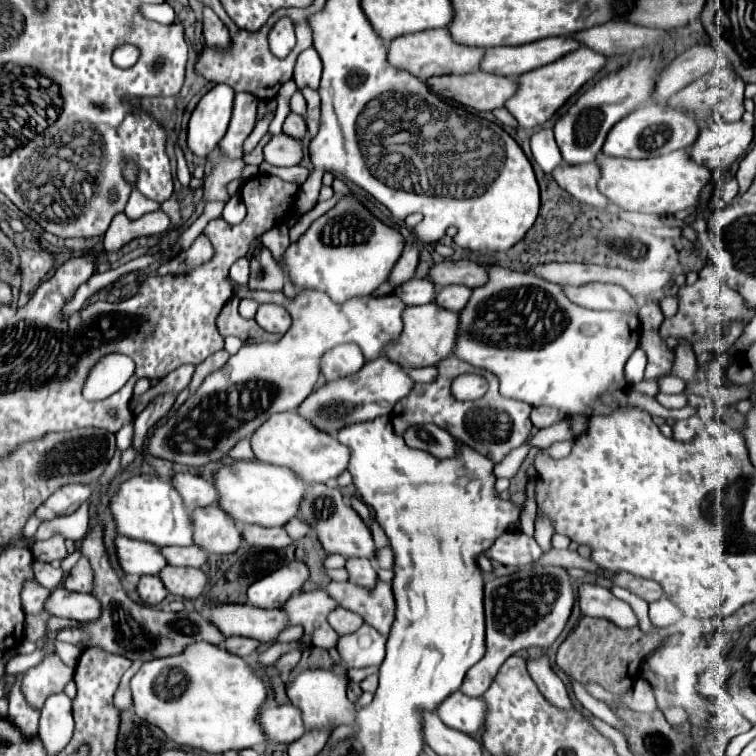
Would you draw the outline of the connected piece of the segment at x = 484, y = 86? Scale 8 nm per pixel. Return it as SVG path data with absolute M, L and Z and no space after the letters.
M481 69L467 75L431 77L427 79L427 85L437 95L463 103L475 111L495 111L505 107L507 99L511 99L519 89L515 79L485 73Z

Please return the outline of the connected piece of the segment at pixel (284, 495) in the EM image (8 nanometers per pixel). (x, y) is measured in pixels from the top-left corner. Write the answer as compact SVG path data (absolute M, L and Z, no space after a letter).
M235 461L233 465L225 465L213 475L213 481L215 487L219 487L219 507L223 507L223 511L227 511L241 525L259 523L263 527L285 525L297 517L301 501L309 489L309 483L291 469L261 461Z

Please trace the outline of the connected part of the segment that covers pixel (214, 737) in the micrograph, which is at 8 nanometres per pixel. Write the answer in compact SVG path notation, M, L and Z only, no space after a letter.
M193 643L183 655L147 661L131 679L131 693L135 713L161 727L179 745L225 753L229 749L241 751L267 743L267 735L259 723L267 685L241 657L223 647Z

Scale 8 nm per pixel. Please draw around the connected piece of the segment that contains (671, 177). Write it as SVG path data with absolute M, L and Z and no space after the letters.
M679 149L675 153L653 157L653 159L611 159L603 153L597 155L601 167L599 191L607 195L615 205L625 211L655 213L655 215L675 215L683 209L697 207L705 185L711 183L713 175L705 165L697 165L689 149Z

